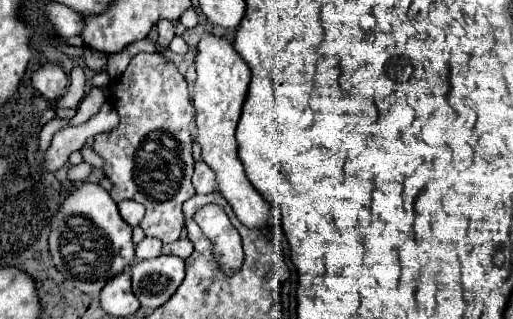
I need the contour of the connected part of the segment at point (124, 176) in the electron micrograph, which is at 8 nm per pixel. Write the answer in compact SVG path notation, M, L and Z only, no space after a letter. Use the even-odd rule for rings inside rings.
M142 52L112 80L110 102L118 110L118 130L98 134L92 146L104 160L104 174L112 182L110 196L114 202L134 200L144 204L146 214L140 222L144 234L164 244L176 242L184 230L182 204L196 194L190 182L194 172L194 158L190 152L194 106L188 82L166 56Z

